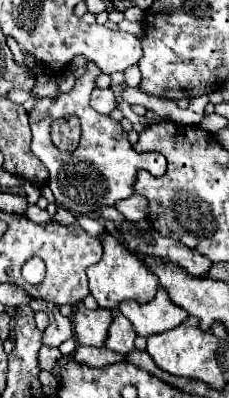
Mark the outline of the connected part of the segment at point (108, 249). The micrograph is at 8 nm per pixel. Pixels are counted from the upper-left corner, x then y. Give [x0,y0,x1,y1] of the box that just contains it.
[86,234,158,310]

